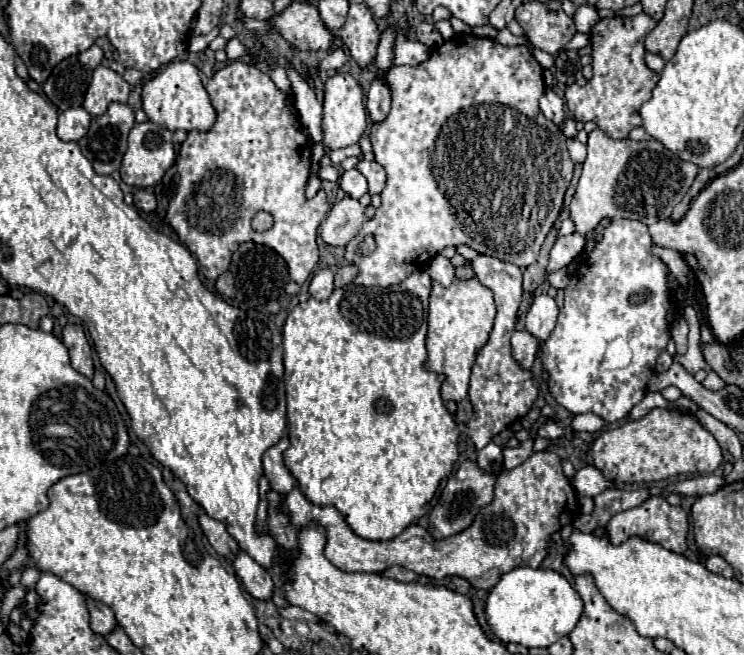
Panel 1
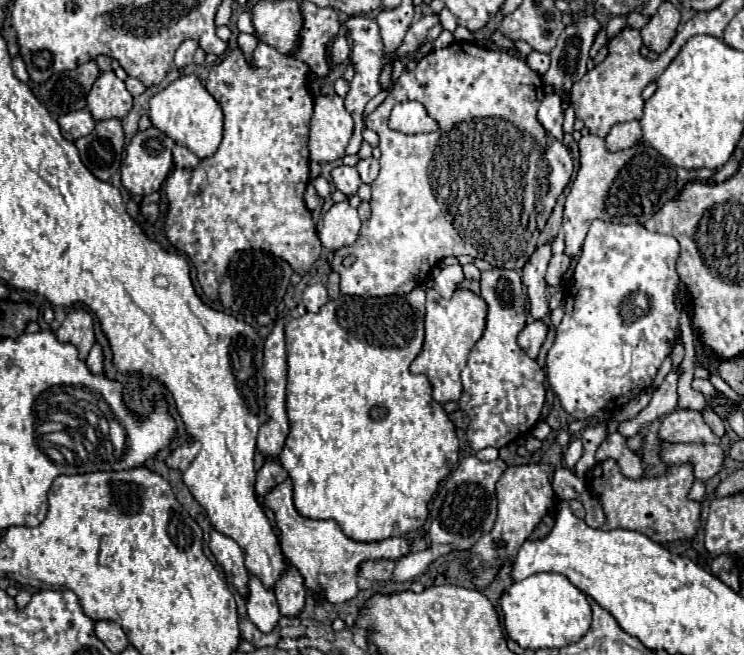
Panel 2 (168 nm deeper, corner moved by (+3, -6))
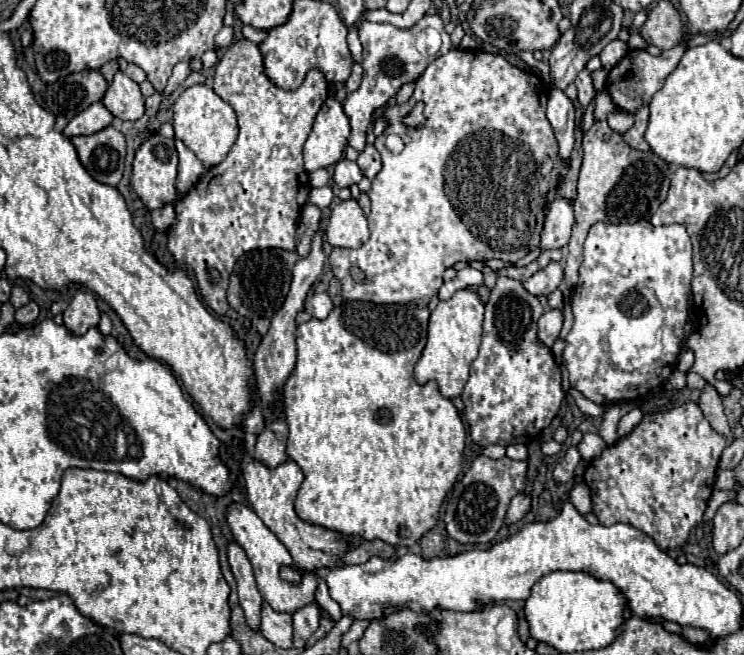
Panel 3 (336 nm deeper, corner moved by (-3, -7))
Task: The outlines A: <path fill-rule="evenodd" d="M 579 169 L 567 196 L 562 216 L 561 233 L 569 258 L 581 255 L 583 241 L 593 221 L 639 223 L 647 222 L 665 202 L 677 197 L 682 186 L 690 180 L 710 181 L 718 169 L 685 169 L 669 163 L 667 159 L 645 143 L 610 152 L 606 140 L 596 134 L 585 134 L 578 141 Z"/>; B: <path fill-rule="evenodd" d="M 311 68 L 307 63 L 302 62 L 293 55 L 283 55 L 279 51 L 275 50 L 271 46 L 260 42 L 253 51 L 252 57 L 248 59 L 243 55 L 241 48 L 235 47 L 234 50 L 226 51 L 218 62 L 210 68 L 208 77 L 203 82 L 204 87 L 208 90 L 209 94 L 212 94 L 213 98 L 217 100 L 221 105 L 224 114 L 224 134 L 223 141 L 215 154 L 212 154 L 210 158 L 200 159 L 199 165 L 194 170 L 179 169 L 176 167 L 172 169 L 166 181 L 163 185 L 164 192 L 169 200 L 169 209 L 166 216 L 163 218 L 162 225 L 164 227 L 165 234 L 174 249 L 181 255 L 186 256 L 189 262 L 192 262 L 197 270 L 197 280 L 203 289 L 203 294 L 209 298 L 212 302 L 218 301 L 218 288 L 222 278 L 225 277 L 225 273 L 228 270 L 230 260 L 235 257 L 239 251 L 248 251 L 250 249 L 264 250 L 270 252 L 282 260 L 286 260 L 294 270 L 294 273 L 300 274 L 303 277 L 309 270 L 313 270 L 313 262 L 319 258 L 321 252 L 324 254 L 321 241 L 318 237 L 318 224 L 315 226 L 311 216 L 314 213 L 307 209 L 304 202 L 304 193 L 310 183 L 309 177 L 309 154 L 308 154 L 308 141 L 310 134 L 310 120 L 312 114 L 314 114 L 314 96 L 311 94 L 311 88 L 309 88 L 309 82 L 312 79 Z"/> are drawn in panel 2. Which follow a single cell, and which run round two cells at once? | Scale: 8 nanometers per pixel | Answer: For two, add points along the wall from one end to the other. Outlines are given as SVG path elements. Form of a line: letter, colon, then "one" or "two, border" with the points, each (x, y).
A: one
B: one

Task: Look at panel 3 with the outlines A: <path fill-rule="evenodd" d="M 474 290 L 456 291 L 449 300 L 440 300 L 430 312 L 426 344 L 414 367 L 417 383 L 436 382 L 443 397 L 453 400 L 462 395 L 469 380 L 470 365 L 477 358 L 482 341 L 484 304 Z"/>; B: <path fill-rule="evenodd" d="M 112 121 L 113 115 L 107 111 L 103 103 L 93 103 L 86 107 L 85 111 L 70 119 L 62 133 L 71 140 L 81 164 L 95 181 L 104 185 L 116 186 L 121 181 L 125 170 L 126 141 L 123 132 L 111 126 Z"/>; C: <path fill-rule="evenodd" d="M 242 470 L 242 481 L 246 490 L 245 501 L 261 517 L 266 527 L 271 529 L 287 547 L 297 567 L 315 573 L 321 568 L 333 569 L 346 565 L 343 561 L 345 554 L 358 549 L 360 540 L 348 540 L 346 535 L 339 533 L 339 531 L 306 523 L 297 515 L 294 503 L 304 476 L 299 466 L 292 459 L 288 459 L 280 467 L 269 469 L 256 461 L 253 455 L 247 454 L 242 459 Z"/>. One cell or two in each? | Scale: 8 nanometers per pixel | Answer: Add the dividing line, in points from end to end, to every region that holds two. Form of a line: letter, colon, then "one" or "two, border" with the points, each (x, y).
A: one
B: two, border (110, 125), (91, 134), (77, 135), (70, 139)
C: one

